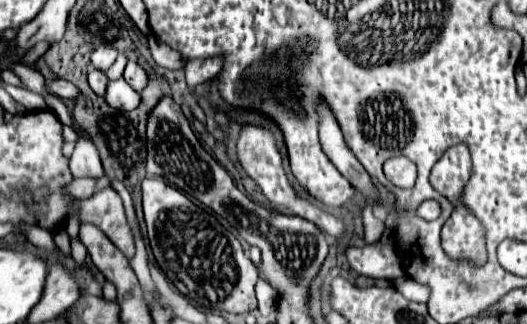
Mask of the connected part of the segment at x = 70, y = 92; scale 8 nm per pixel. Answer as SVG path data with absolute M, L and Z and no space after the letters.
M61 78L45 79L46 89L59 99L75 99L77 89L69 81Z

